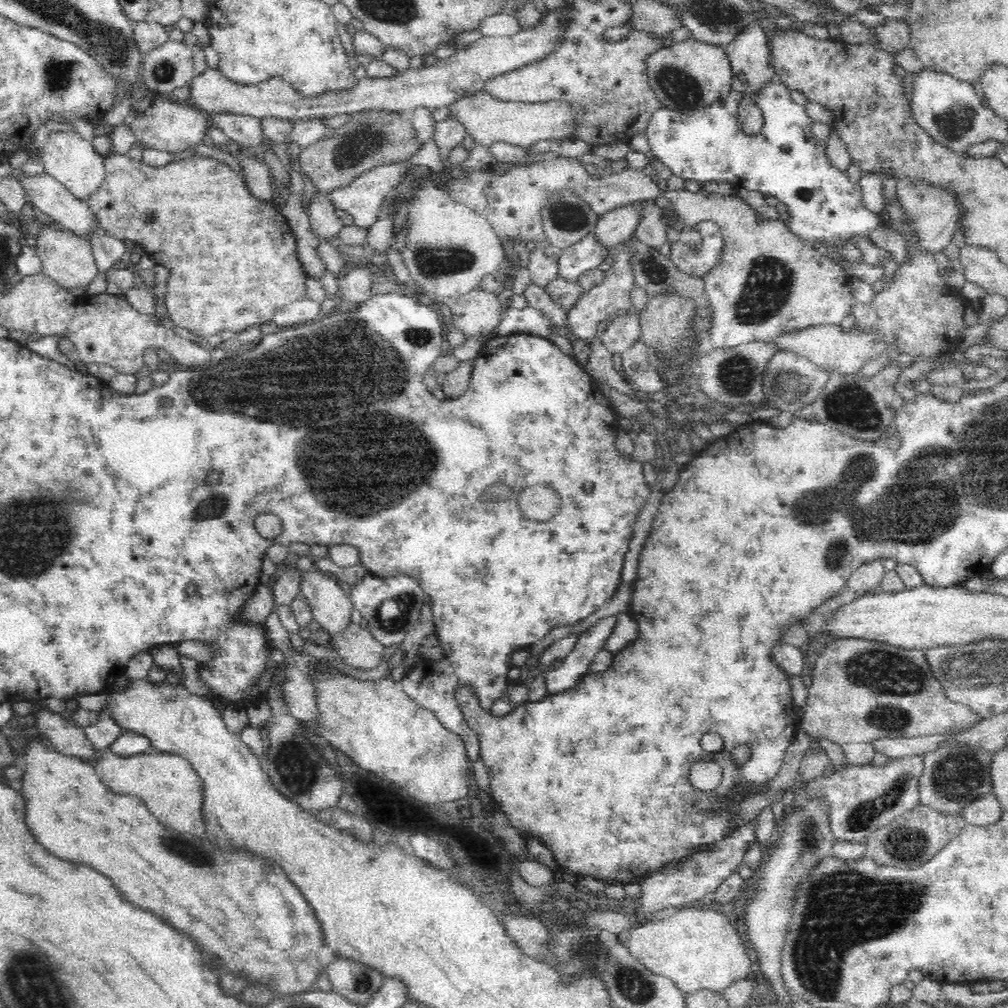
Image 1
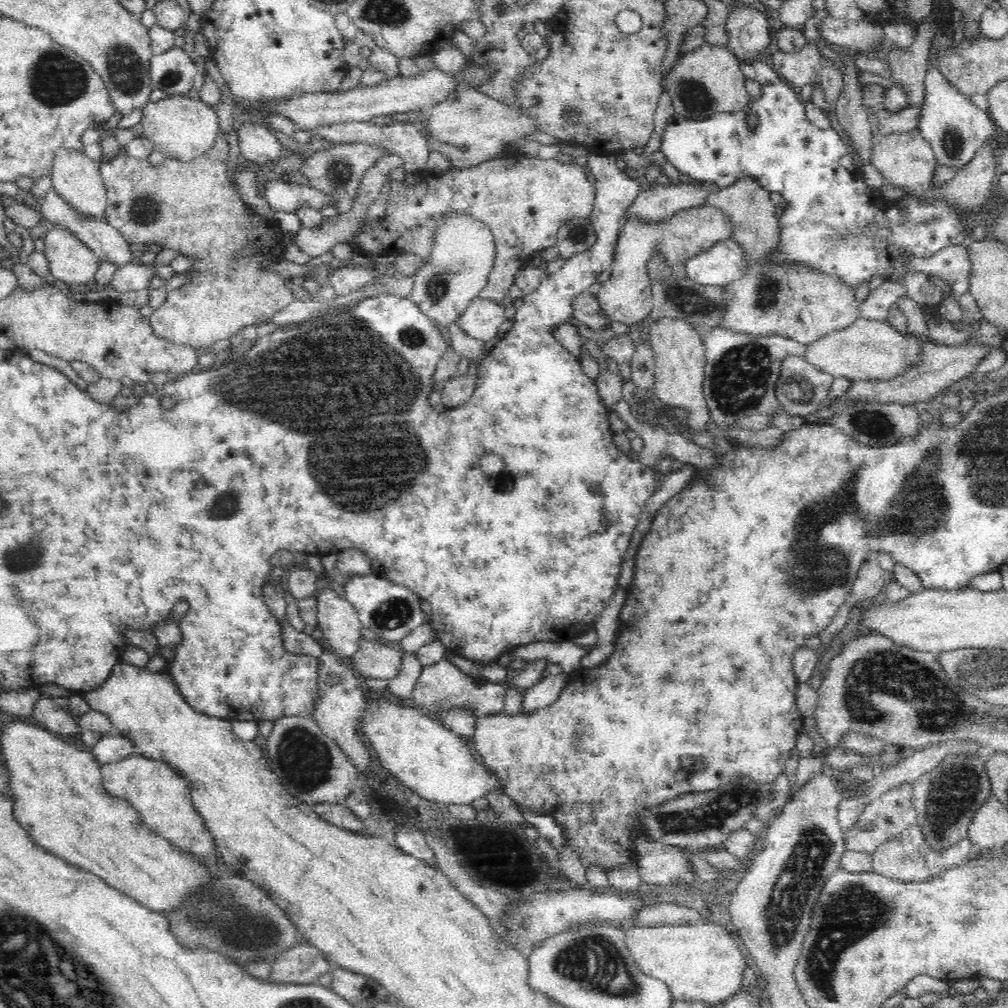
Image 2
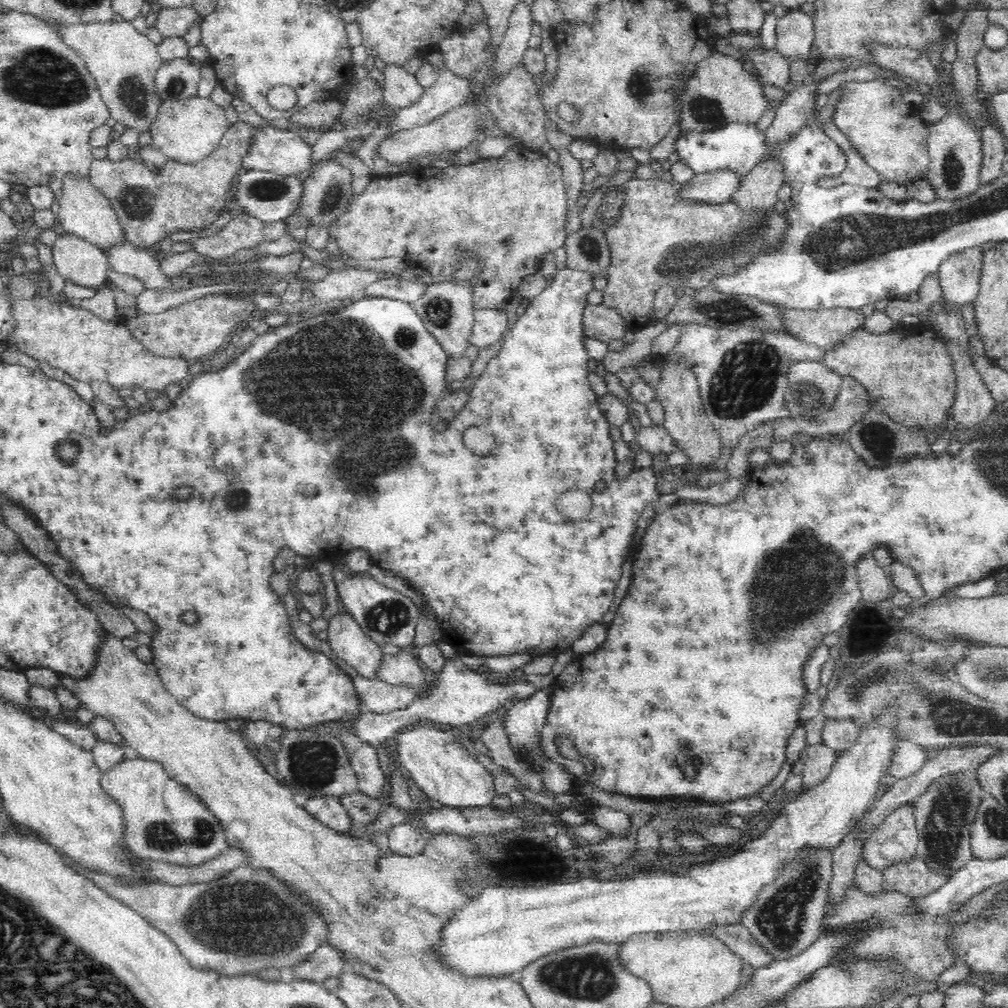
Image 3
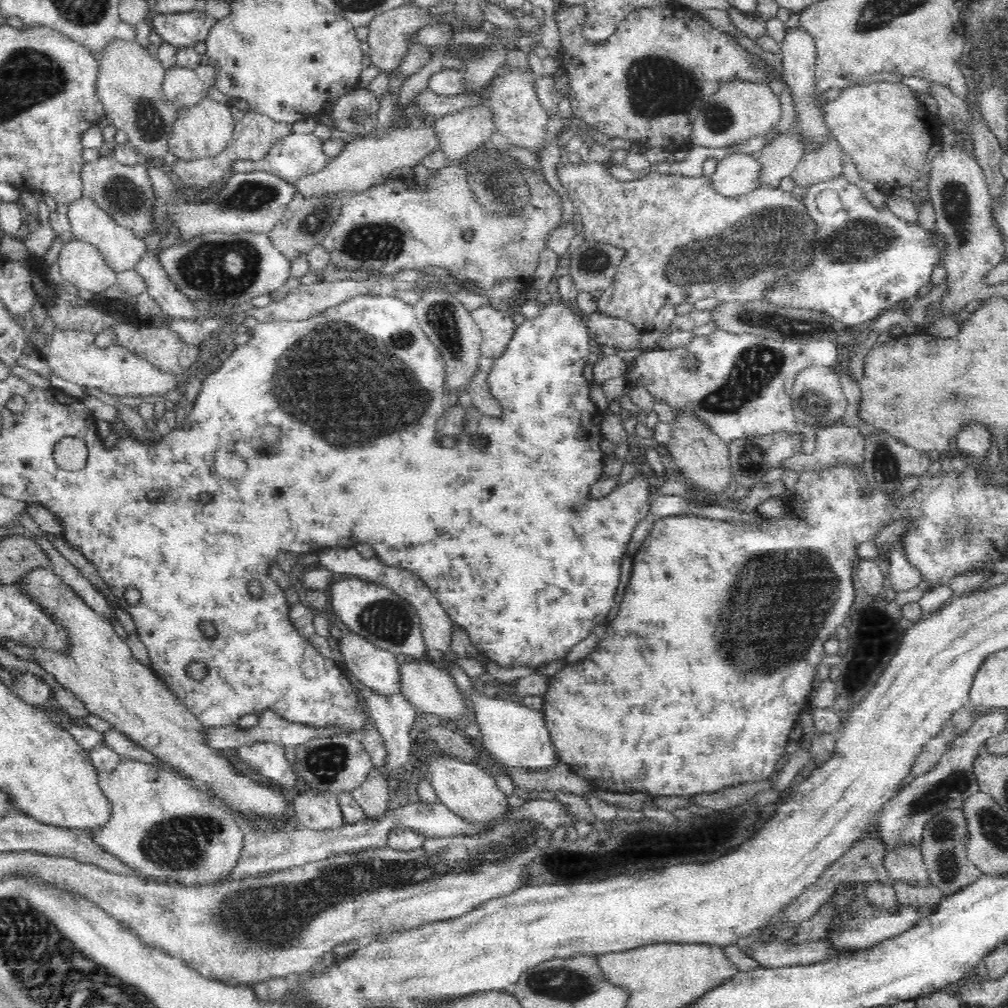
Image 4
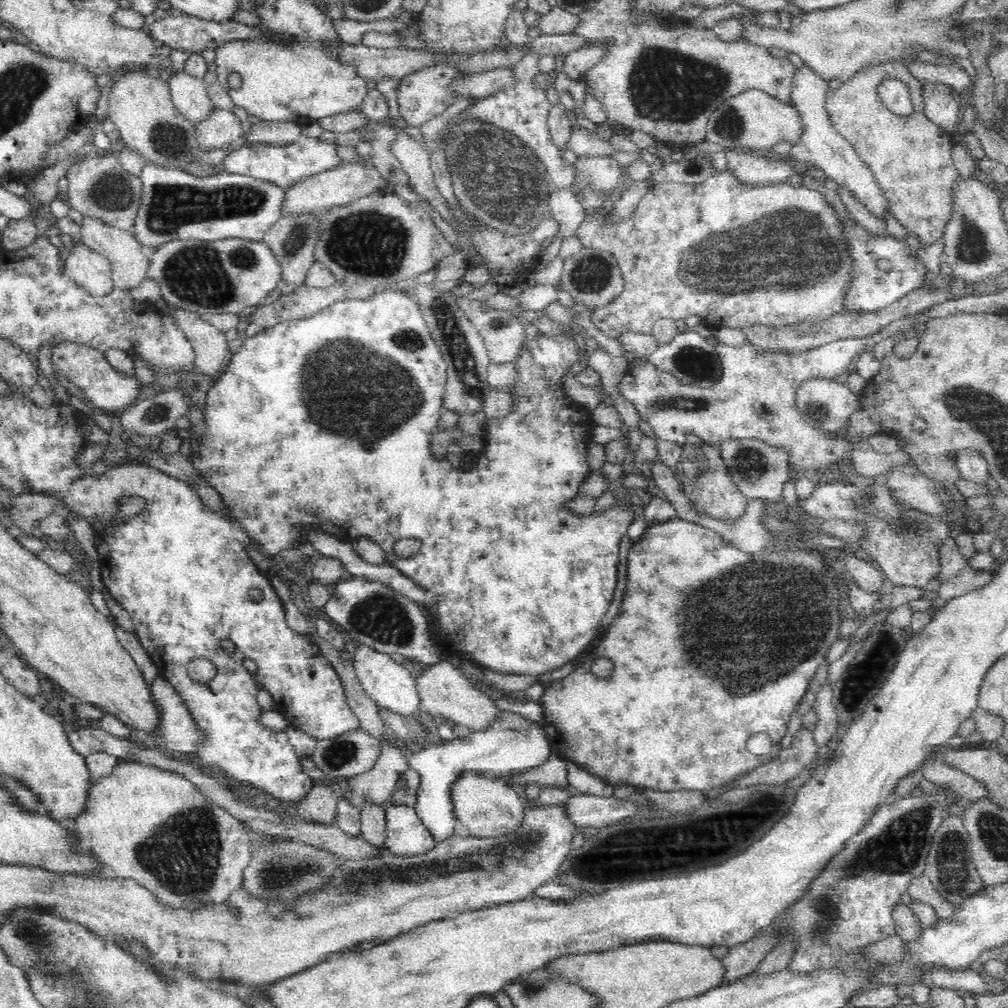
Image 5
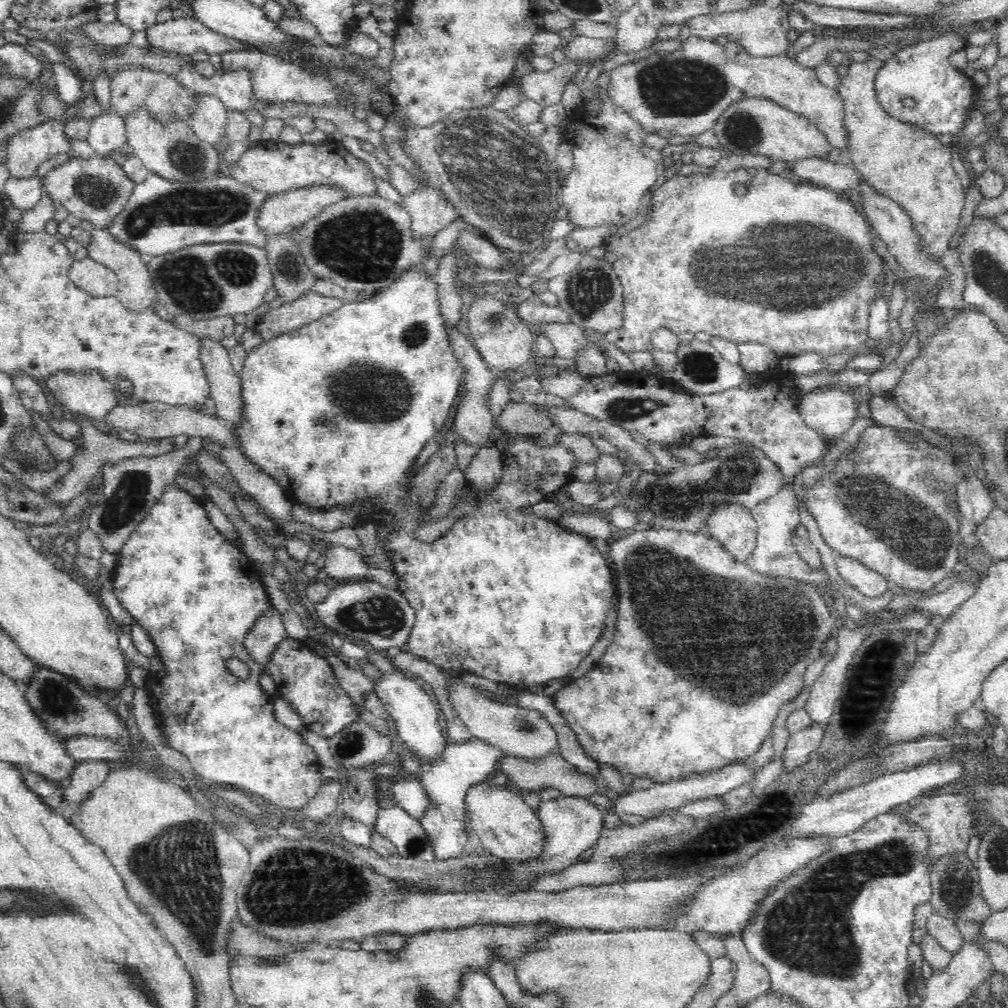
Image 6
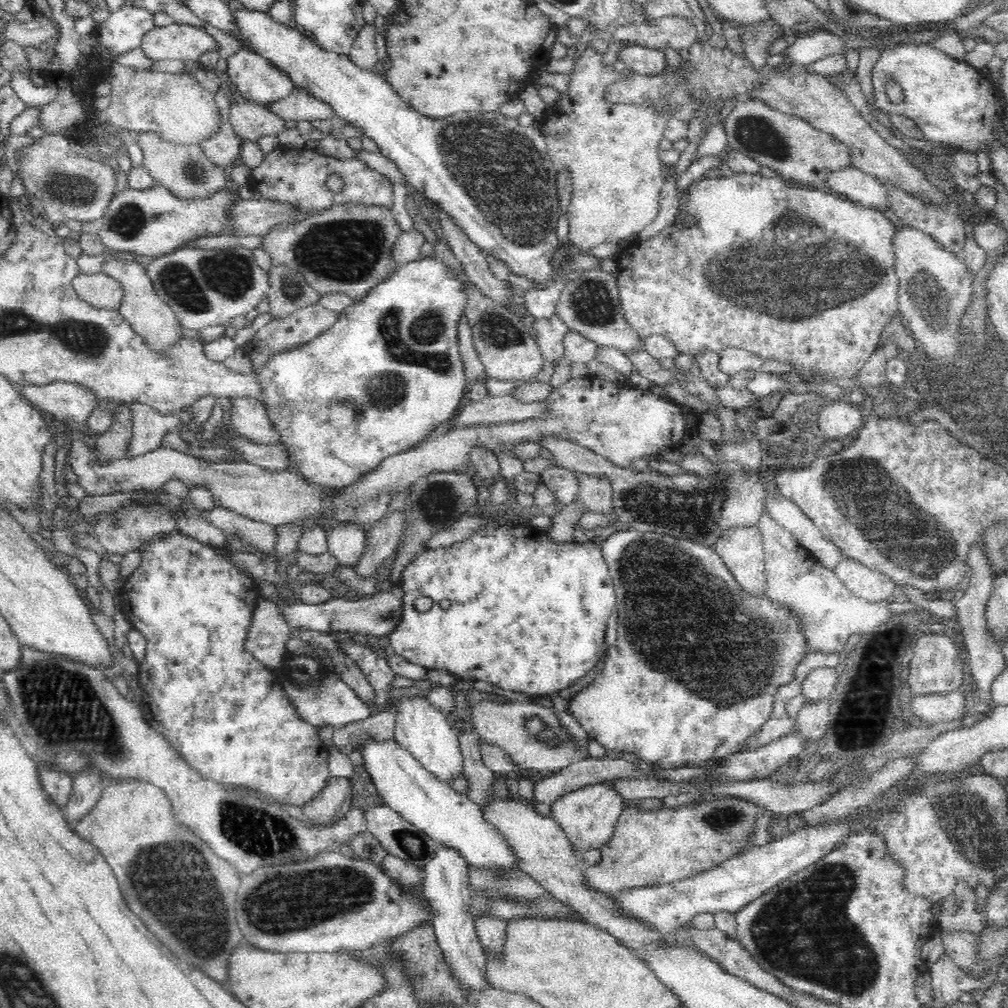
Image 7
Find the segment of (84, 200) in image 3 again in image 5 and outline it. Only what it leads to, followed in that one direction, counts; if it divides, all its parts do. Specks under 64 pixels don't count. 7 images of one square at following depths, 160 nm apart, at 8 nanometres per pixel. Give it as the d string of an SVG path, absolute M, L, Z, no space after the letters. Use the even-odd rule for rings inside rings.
M84 217L81 224L81 241L94 252L105 256L111 262L113 283L115 289L132 293L139 288L147 277L150 259L144 247L134 238L132 232L122 230L109 224L104 224L101 220Z

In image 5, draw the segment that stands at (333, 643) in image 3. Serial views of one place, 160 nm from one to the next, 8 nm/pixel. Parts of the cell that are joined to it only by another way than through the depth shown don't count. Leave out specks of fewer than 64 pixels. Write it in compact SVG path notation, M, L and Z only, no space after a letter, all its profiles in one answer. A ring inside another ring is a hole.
M359 645L353 654L353 665L364 690L375 700L379 708L386 708L404 716L422 711L417 675L408 664L397 664L390 655Z

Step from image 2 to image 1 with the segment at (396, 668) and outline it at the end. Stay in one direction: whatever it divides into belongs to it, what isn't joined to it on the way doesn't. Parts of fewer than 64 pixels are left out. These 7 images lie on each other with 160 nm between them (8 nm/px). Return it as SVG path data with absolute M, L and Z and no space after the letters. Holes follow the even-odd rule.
M353 623L348 626L348 630L342 636L331 638L329 644L348 666L359 668L360 670L374 670L382 664L385 658L384 648L386 646L378 642L364 626L357 626Z

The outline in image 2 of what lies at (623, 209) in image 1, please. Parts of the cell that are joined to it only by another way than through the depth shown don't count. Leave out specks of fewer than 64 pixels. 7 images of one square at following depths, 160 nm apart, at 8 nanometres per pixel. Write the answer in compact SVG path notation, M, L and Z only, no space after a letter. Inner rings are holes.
M702 180L677 184L658 184L654 188L638 193L627 210L629 218L640 220L664 220L680 210L699 207L707 198L718 191L704 185Z

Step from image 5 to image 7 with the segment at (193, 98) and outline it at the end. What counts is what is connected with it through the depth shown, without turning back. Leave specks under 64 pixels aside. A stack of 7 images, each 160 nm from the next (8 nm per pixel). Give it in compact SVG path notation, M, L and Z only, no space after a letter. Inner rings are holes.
M220 89L216 94L216 102L223 118L220 130L201 142L204 155L212 164L222 167L226 173L242 163L242 150L244 140L237 135L233 124L230 122L230 102L226 96L226 90Z

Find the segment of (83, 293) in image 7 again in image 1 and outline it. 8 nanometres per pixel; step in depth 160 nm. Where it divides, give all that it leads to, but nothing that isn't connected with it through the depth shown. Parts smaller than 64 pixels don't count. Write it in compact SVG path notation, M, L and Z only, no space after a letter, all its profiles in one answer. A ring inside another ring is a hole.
M45 223L44 228L37 236L37 251L40 257L43 273L64 288L86 286L98 276L98 267L91 242L84 237L78 237L68 229L55 229Z

